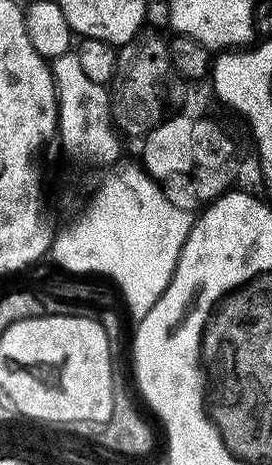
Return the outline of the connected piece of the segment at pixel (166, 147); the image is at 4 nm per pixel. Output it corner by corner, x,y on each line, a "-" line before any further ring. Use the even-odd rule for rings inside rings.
179,114
161,121
142,138
143,149
139,158
142,168
157,181
193,172
198,197
206,201
216,200
232,186
230,183
237,169
237,145
232,135
217,122
207,117

